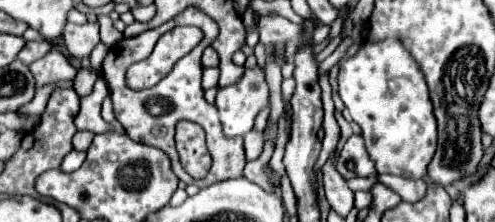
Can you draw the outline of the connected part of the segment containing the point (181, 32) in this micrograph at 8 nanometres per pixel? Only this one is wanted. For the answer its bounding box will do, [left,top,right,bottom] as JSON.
[126,26,203,90]

